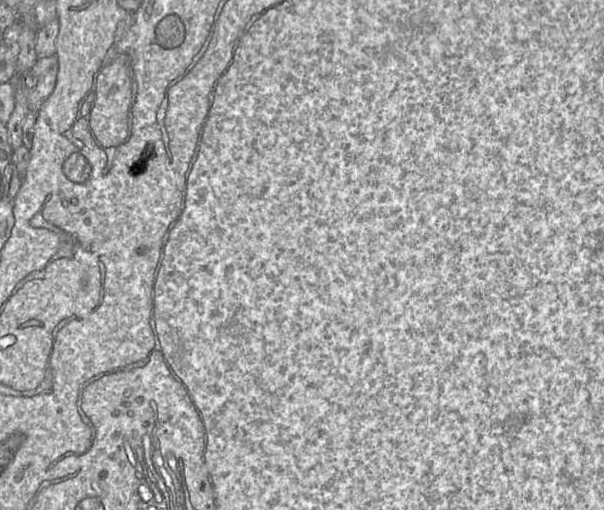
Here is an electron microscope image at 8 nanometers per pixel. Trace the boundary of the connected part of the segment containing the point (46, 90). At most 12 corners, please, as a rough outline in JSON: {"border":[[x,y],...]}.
{"border":[[56,55],[39,58],[17,81],[28,109],[38,113],[52,94]]}

